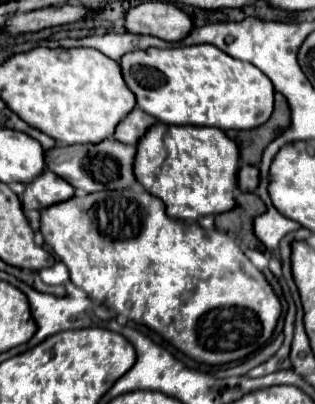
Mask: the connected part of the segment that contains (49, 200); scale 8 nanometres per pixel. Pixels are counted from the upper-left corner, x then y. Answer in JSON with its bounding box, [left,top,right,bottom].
[22,170,74,210]

